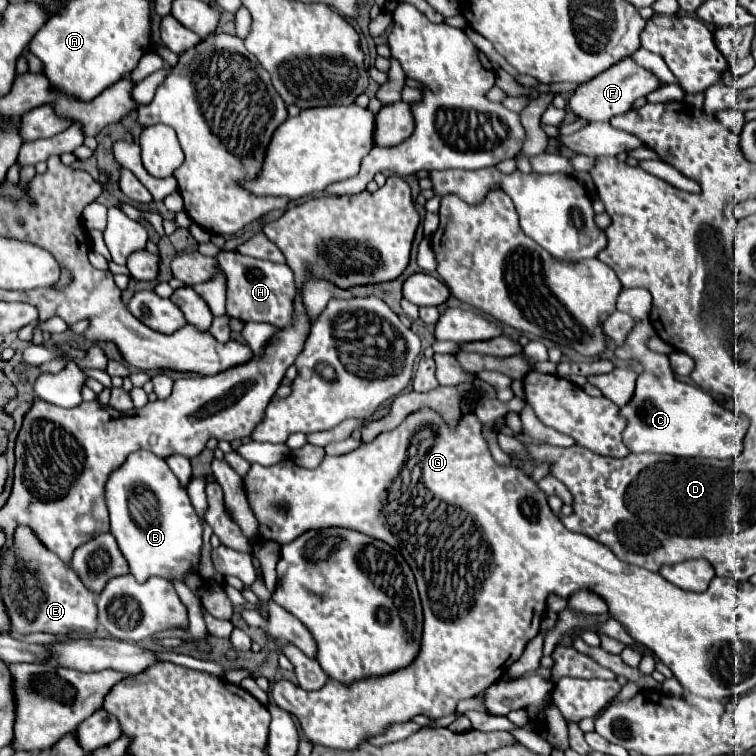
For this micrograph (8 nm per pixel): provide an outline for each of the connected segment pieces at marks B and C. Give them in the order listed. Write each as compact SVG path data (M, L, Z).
M135 451L127 457L127 461L111 473L109 483L107 483L107 507L111 513L111 531L117 541L117 547L121 549L129 573L137 581L147 581L153 575L165 577L169 581L185 581L187 575L199 573L199 563L201 563L201 519L193 511L193 505L187 497L187 491L181 489L177 477L165 463L165 459L149 453L149 451Z
M637 321L637 327L627 337L625 347L613 349L619 359L639 359L643 373L637 379L633 399L621 407L621 415L627 419L623 431L625 445L631 453L667 453L673 457L715 457L733 459L743 451L743 439L749 423L727 407L719 405L707 391L677 381L669 357L647 349L645 341L655 335L649 321Z

